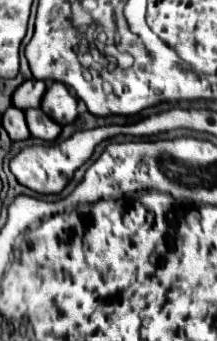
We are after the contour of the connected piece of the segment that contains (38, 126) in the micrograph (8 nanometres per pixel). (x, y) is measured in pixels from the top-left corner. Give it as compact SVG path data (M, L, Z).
M28 108L26 110L26 122L30 128L30 134L40 140L56 140L60 134L60 124L56 124L50 116L42 112L42 108Z

